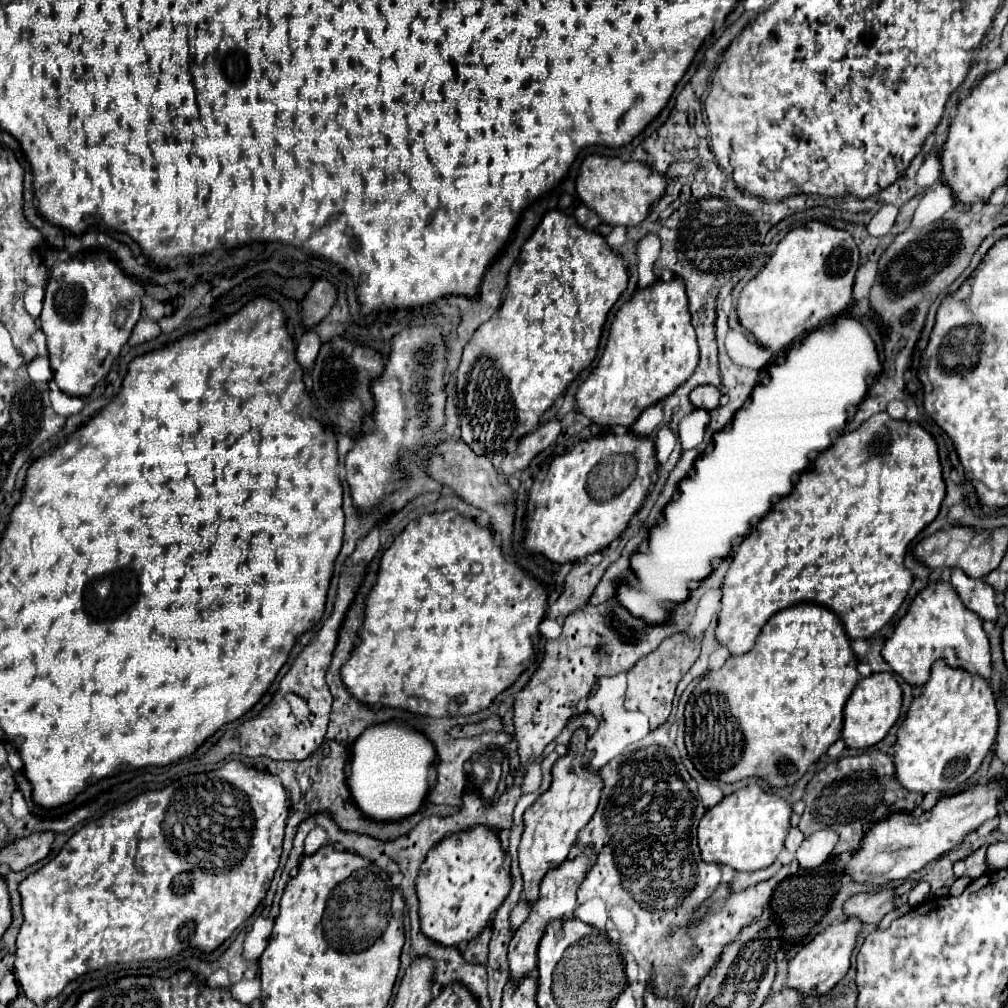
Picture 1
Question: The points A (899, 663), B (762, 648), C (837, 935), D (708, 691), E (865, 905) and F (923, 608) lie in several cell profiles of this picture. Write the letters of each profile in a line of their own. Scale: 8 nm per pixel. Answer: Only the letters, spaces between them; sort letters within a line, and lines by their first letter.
A F
B D
C
E

